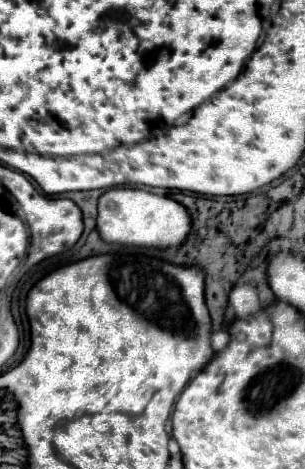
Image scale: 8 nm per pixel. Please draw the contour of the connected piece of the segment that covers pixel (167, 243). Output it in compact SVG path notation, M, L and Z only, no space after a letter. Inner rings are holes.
M116 187L109 189L98 200L97 230L105 242L113 244L171 248L179 246L179 242L187 238L191 218L179 202L151 194L147 188Z

